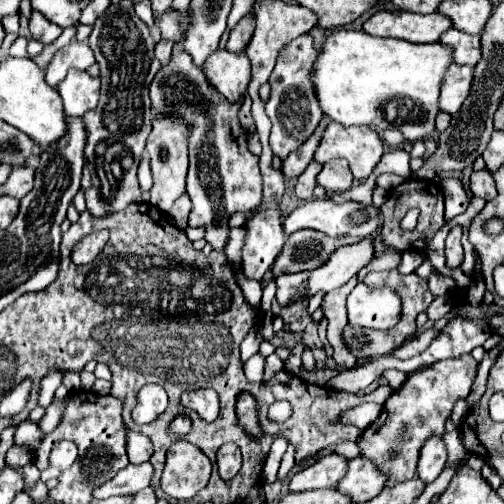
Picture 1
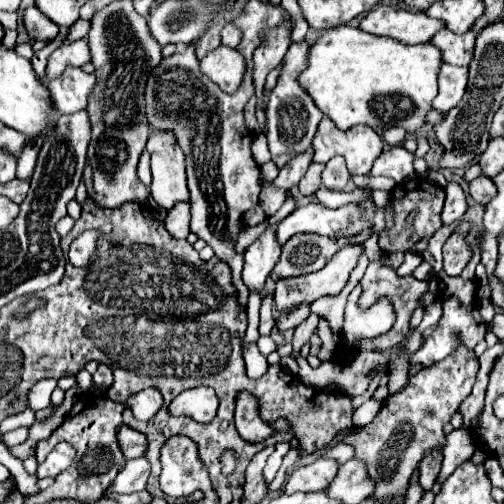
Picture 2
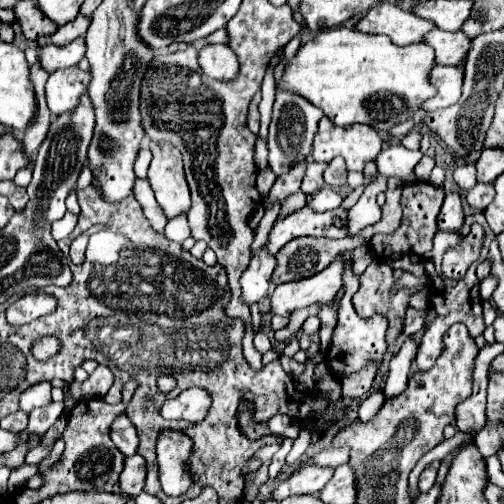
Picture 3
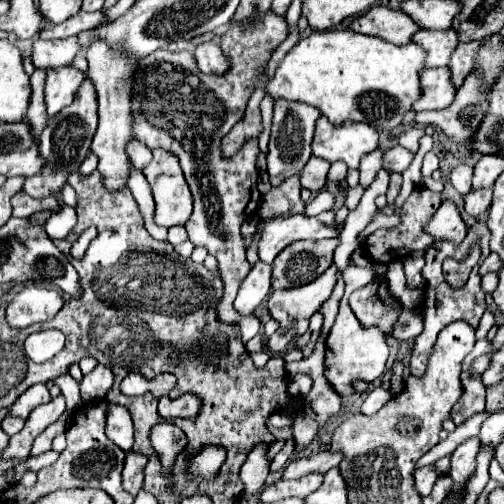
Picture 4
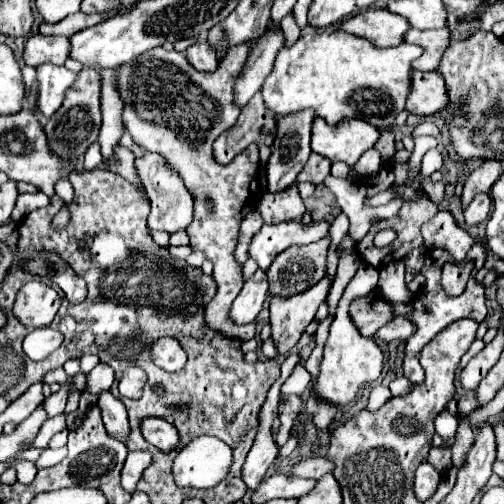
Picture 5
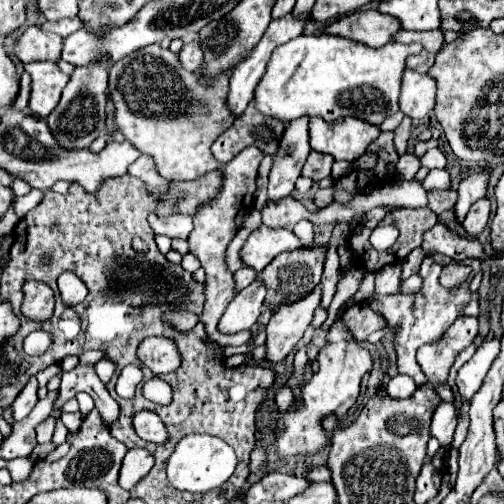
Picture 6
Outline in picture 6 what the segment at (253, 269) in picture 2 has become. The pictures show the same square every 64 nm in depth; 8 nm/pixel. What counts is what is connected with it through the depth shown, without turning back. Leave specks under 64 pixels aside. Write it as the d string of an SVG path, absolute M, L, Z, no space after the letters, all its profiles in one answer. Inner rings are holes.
M252 282L248 288L244 288L234 300L228 304L226 312L222 314L218 322L218 332L222 334L236 334L242 330L250 330L262 310L262 302L266 296L266 288L260 282Z

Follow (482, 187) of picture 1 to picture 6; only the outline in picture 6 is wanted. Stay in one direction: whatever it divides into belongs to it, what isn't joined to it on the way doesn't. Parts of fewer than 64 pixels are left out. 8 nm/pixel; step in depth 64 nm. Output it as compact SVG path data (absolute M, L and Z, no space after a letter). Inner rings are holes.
M482 198L476 204L472 204L472 208L470 208L468 216L464 218L462 226L464 226L464 230L470 238L476 238L486 228L488 218L490 218L490 200Z

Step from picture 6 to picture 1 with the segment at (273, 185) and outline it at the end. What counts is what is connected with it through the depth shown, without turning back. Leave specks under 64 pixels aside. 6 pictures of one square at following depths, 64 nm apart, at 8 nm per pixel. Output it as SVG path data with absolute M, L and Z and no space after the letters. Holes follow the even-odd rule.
M302 34L280 52L276 68L270 76L272 92L266 102L266 114L272 122L270 148L272 148L272 154L278 156L280 160L286 160L286 156L290 152L296 152L296 148L300 148L300 144L304 144L304 140L308 140L308 136L312 136L312 132L316 130L316 126L320 124L320 120L324 116L316 102L314 88L310 82L310 70L312 70L316 56L318 56L318 52L314 50L310 34Z

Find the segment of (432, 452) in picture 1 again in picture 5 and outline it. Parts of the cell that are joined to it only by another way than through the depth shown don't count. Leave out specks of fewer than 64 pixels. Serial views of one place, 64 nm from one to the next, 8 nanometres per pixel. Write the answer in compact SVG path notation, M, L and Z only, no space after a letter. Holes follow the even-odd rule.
M420 464L416 470L416 480L414 480L414 492L420 502L426 502L438 488L440 474L432 464Z

